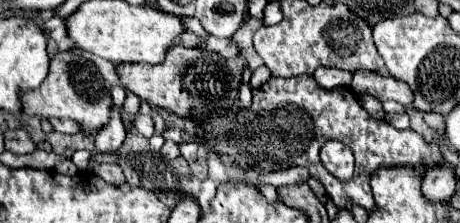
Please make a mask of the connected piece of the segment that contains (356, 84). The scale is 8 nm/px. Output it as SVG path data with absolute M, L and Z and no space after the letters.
M354 71L352 89L356 93L368 93L380 101L394 99L402 105L412 103L412 91L408 89L408 85L404 85L404 81L396 81L394 77L382 77L372 71Z

